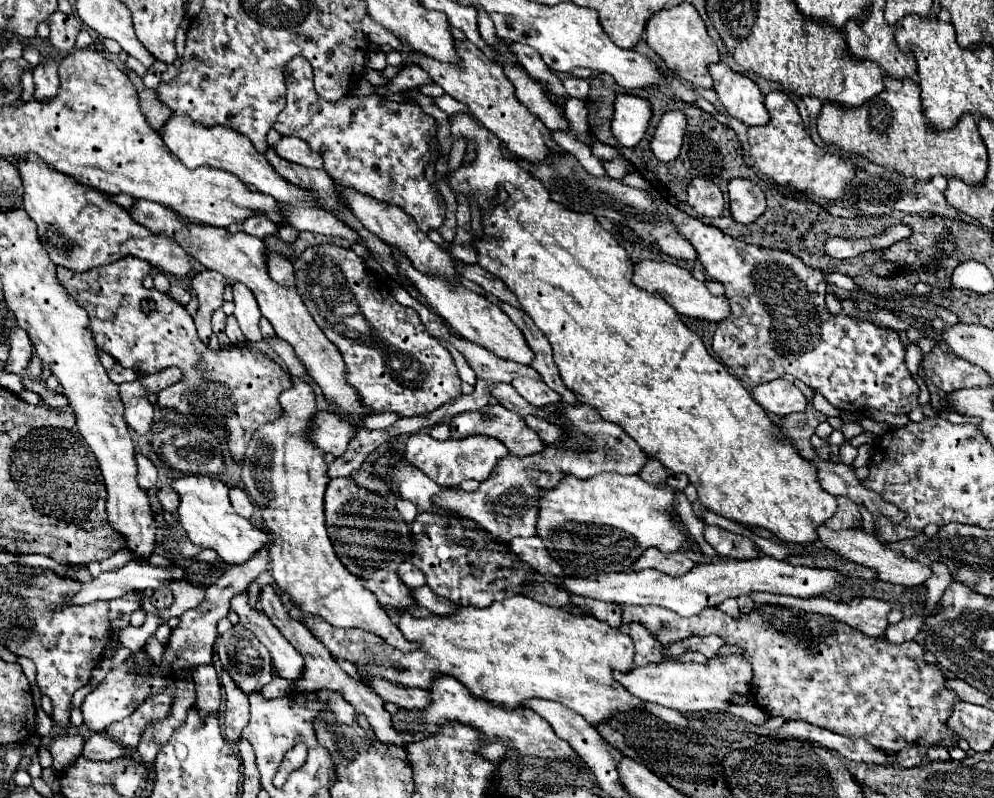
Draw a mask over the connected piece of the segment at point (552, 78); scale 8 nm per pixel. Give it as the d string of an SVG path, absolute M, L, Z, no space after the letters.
M512 43L510 49L512 49L512 53L516 55L518 63L528 71L528 75L530 75L532 79L536 79L536 81L540 81L540 83L546 83L548 89L554 91L554 95L560 93L562 99L568 99L568 97L570 97L570 95L566 93L564 85L562 85L562 79L548 69L548 65L542 61L542 57L540 57L540 53L536 53L536 49L532 49L532 47L528 47L528 45L518 45L518 43Z

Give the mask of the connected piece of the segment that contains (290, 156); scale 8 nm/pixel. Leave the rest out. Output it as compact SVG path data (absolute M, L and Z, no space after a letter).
M282 137L274 147L278 157L302 165L302 167L312 167L312 169L322 169L320 165L320 157L316 157L316 153L312 153L312 149L308 145L304 145L304 141L300 141L298 137Z

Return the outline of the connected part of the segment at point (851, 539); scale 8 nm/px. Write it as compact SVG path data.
M820 525L818 537L824 547L844 553L844 557L854 563L876 569L878 577L888 583L902 585L902 587L922 587L926 583L926 579L932 575L932 569L928 565L920 565L916 561L904 561L904 557L896 557L896 553L892 553L892 549L884 549L884 545L880 545L880 541L876 541L872 535L864 533L864 529L860 529L860 533L856 533L856 529L848 529L844 533L832 533L826 525Z

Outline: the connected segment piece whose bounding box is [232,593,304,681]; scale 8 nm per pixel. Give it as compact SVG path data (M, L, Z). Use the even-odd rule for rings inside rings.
M244 593L232 599L232 611L236 611L240 623L246 629L252 629L252 633L256 633L260 643L268 647L278 677L284 677L288 681L298 681L304 673L304 659L288 643L288 639L272 625L272 621L268 621L264 613L256 613L254 609L250 609L248 601L244 601Z

